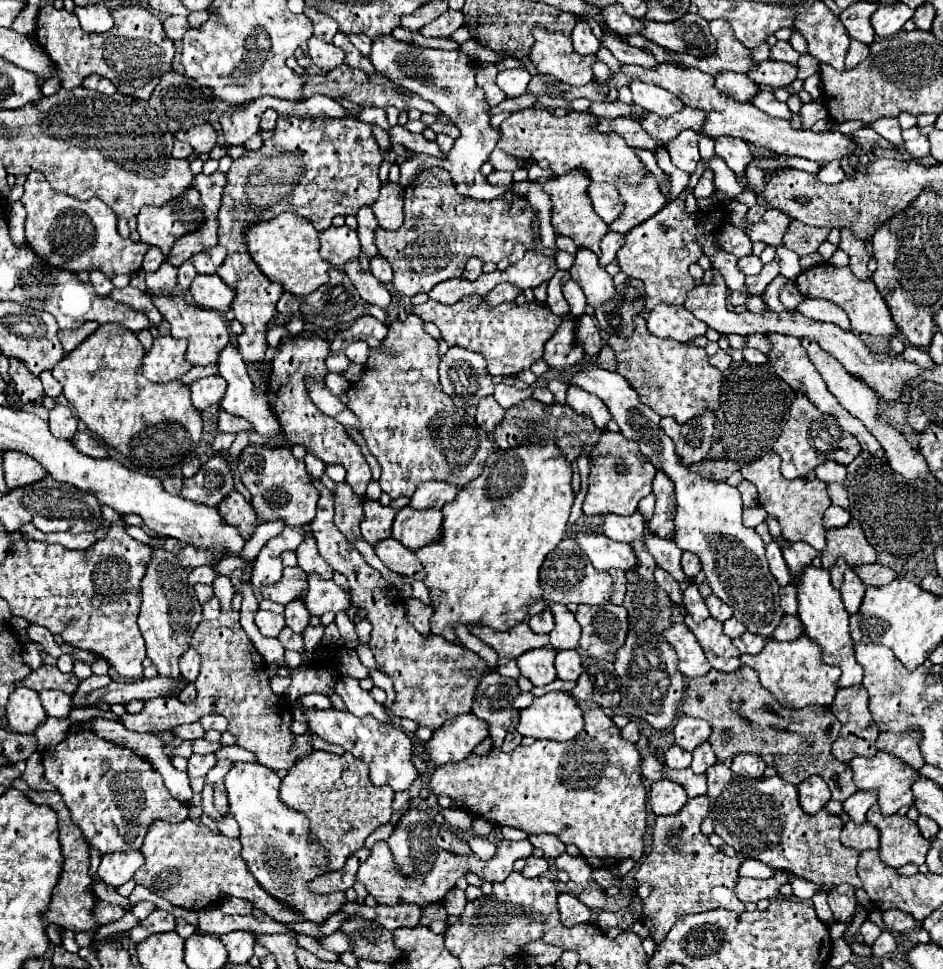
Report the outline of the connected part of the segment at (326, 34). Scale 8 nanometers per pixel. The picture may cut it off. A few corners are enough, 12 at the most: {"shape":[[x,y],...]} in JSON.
{"shape":[[312,9],[304,15],[314,23],[314,35],[328,43],[338,33],[332,17]]}

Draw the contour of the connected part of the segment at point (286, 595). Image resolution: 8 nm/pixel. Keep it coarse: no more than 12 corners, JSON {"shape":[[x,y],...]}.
{"shape":[[284,567],[282,579],[264,587],[262,597],[286,605],[300,599],[308,575]]}

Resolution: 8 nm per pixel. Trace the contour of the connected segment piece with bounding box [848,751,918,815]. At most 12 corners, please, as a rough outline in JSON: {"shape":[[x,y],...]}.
{"shape":[[890,753],[850,763],[856,789],[876,791],[882,815],[912,805],[916,771]]}

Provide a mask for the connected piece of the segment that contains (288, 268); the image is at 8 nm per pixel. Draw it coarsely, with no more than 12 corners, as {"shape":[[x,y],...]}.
{"shape":[[280,213],[244,231],[258,269],[304,297],[328,283],[312,223]]}

